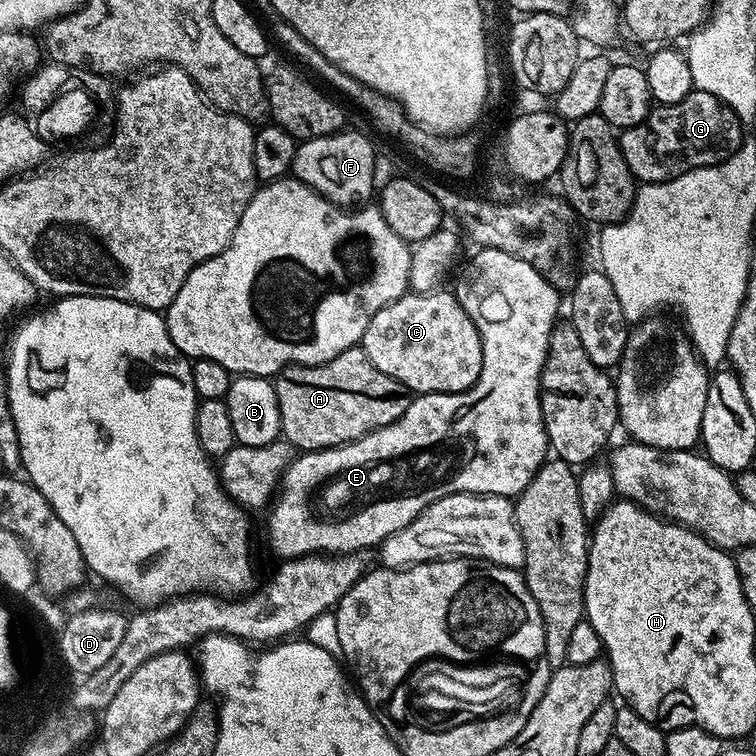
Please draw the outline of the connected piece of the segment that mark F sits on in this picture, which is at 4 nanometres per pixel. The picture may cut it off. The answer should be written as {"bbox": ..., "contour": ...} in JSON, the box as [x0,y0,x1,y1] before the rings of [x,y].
{"bbox":[290,130,378,210],"contour":[[[341,130],[333,136],[303,141],[296,149],[290,172],[307,188],[314,189],[319,196],[325,196],[332,205],[352,210],[357,206],[367,205],[371,196],[373,199],[372,183],[378,180],[378,149],[362,133],[348,131]]]}

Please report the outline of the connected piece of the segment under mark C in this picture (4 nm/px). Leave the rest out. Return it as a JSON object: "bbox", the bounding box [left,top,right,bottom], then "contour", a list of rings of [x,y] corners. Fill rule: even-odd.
{"bbox":[362,291,484,393],"contour":[[[451,291],[405,294],[370,318],[362,347],[382,370],[408,387],[409,393],[467,392],[478,382],[484,361],[484,341],[470,314],[462,310]]]}

